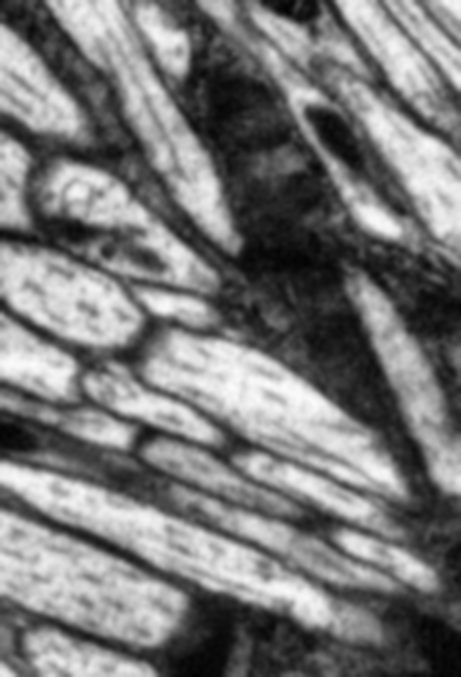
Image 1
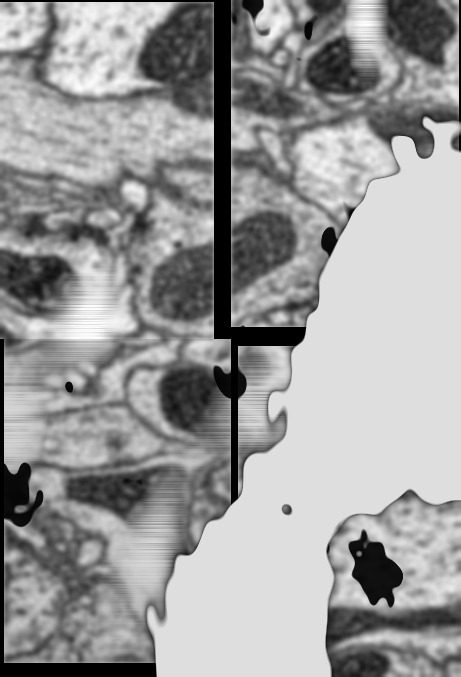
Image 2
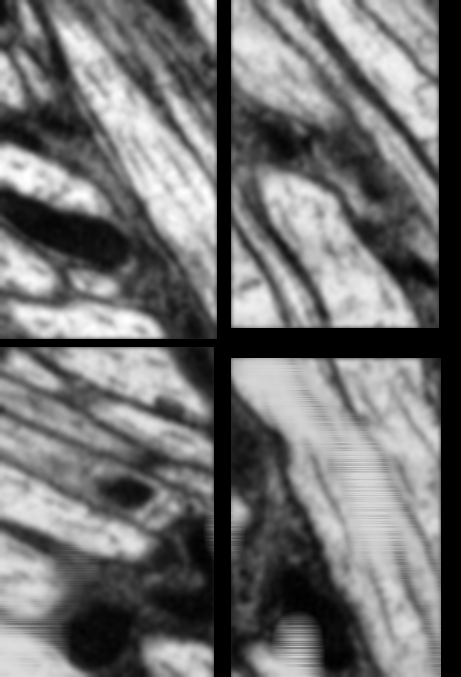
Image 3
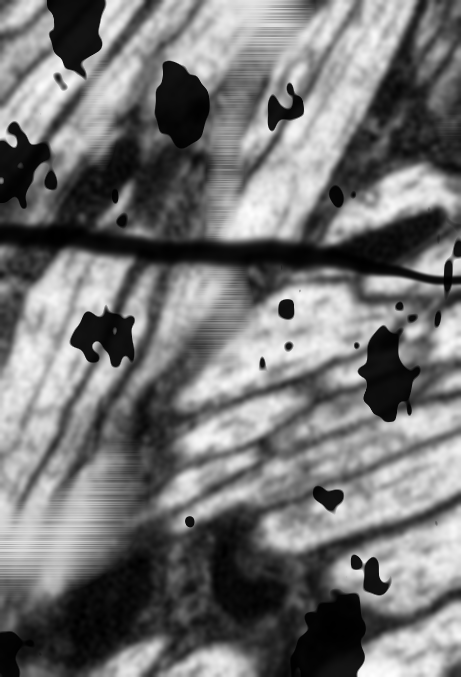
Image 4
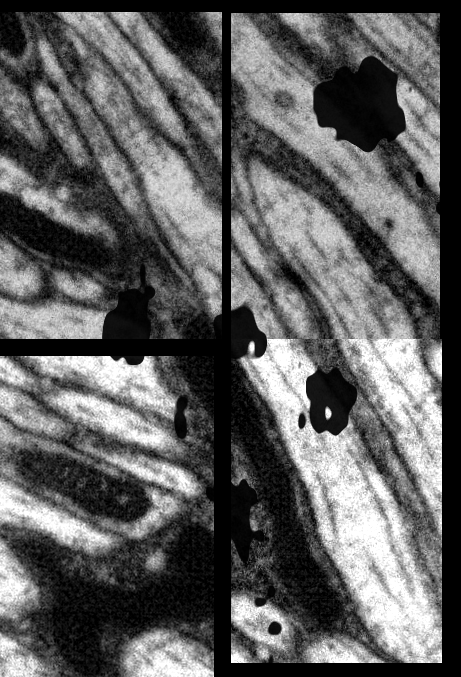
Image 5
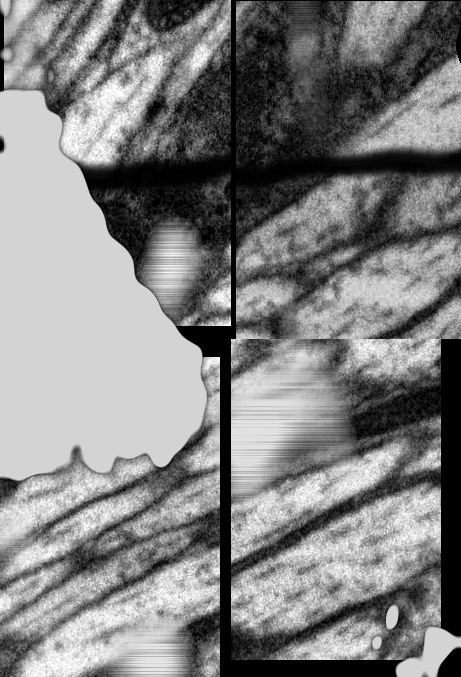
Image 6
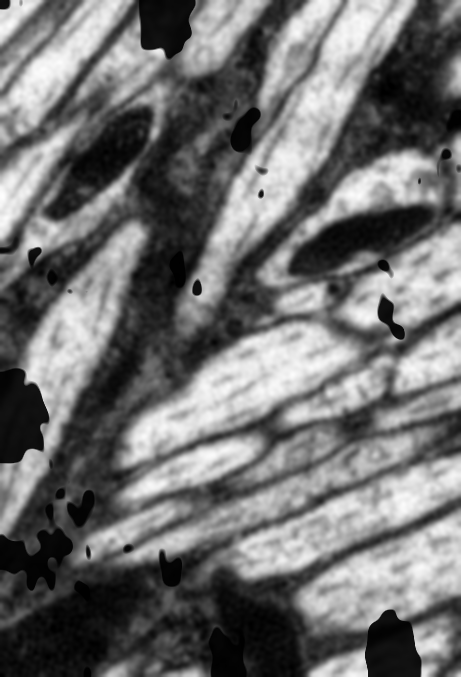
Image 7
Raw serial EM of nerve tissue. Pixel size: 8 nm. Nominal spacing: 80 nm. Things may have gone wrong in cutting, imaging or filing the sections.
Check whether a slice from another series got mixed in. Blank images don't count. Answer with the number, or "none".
2

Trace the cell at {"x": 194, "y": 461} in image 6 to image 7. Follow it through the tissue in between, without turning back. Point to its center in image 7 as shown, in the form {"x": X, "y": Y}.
{"x": 345, "y": 396}

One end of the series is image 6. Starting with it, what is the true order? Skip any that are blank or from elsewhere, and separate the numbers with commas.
6, 1, 7, 4, 3, 5

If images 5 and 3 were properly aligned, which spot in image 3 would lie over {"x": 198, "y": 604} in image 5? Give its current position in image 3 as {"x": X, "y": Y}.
{"x": 198, "y": 595}

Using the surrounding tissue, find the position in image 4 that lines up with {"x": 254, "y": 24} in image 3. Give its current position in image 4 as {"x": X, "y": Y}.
{"x": 182, "y": 44}

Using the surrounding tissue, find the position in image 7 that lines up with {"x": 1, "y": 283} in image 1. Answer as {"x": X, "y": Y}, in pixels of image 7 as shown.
{"x": 459, "y": 283}

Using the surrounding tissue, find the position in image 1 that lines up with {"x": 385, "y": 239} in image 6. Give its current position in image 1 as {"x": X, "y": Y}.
{"x": 80, "y": 257}

